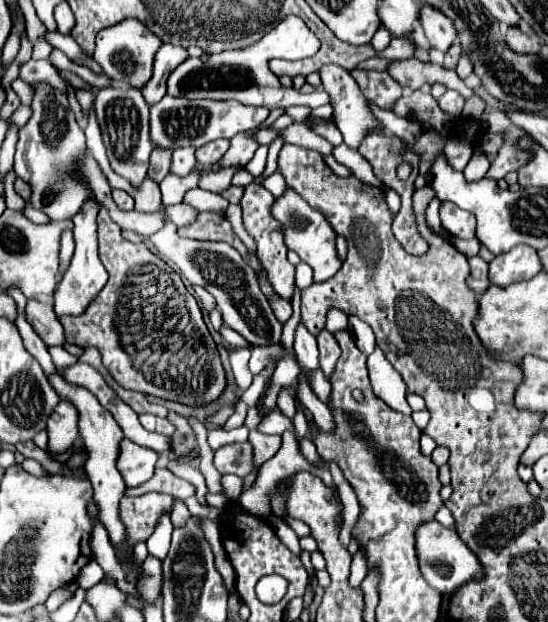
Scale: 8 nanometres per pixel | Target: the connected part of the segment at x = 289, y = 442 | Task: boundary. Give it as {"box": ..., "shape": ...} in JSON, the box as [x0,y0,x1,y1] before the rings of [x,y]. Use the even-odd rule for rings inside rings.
{"box":[239,429,336,521],"shape":[[[291,429],[285,431],[281,437],[283,437],[283,445],[281,445],[281,449],[275,453],[275,457],[271,457],[269,461],[265,461],[265,463],[259,467],[259,473],[257,473],[255,483],[253,483],[249,489],[245,489],[245,491],[241,493],[241,497],[239,497],[239,505],[243,505],[243,509],[247,509],[249,513],[255,513],[257,517],[261,517],[261,519],[265,519],[265,521],[267,521],[269,515],[271,515],[271,497],[275,495],[279,483],[281,483],[285,477],[293,475],[295,471],[309,471],[309,473],[313,473],[313,475],[319,477],[326,485],[336,488],[328,468],[319,469],[313,467],[313,465],[309,465],[309,463],[305,461],[305,457],[301,455],[299,445],[297,445],[295,435],[291,433]]]}

